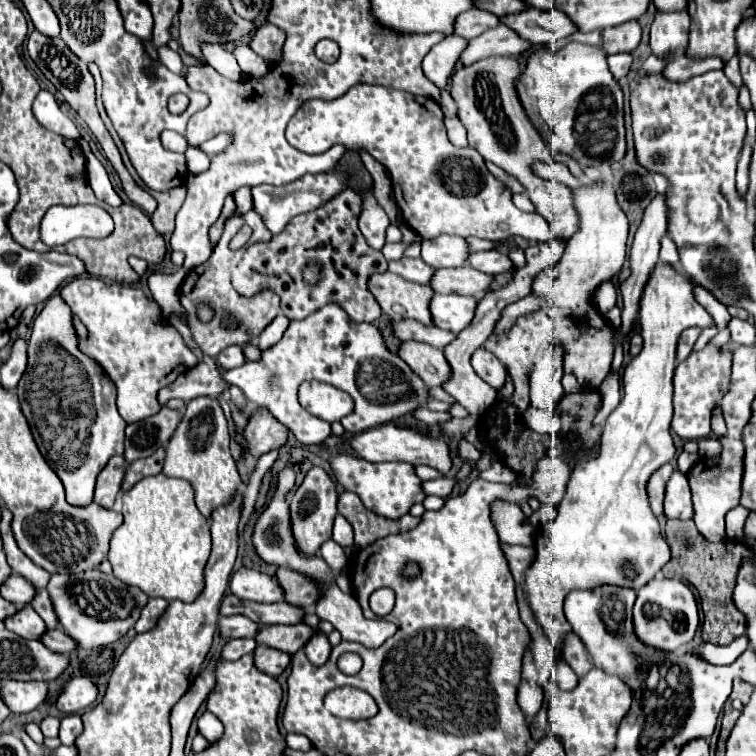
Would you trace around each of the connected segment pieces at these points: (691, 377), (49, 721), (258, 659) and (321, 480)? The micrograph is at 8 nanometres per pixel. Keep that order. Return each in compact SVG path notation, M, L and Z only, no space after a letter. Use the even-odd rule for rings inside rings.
M706 346L700 352L692 352L684 362L676 366L674 372L674 420L672 430L684 440L698 440L710 436L710 416L712 408L722 400L730 384L732 354L724 354L722 348Z
M46 716L42 722L40 722L40 728L42 728L42 734L46 738L56 738L59 733L60 720L54 718L54 716Z
M260 644L260 646L254 650L254 662L256 662L256 668L258 668L258 670L262 670L262 672L266 672L266 674L272 674L272 676L276 678L276 676L280 676L280 674L284 672L284 668L290 664L290 654Z
M312 468L302 486L296 490L296 494L290 500L290 520L292 520L292 538L296 540L296 550L304 556L318 554L322 542L332 538L332 522L338 514L336 510L336 482L322 470Z

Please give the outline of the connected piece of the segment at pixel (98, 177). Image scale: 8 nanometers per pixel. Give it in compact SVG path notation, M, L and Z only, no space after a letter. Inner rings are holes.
M82 140L82 150L84 150L84 156L86 156L86 168L88 168L88 182L96 194L98 200L110 204L110 206L120 206L122 204L122 198L114 192L112 184L110 184L110 178L104 170L104 166L98 162L98 158L92 154L88 142Z

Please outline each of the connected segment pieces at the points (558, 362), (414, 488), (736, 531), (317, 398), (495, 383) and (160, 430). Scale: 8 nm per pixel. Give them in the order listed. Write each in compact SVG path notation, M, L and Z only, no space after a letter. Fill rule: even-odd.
M556 346L548 358L538 358L536 370L530 374L530 406L542 408L550 414L556 412L558 402L564 396L562 390L562 354L564 350Z
M334 452L330 458L330 468L332 468L338 484L342 484L346 490L356 492L368 510L372 510L374 514L386 516L386 518L404 516L404 514L408 514L412 504L422 502L426 498L426 494L422 490L422 480L416 476L414 466L410 466L406 462L370 464L348 452Z
M736 506L726 514L726 534L732 540L744 538L744 522L748 518L748 510L744 506Z
M316 380L300 386L300 404L328 422L336 422L352 414L352 398L346 392Z
M478 348L472 354L472 368L486 384L490 384L496 390L500 390L506 384L506 368L486 348Z
M162 406L156 416L128 424L126 450L124 450L126 462L130 464L138 458L152 456L158 448L162 448L170 440L172 432L180 424L180 420L182 420L180 410L170 410L170 408Z

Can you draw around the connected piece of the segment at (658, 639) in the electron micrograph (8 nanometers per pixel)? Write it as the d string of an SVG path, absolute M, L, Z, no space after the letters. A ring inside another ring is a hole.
M654 578L638 590L638 600L634 604L634 628L642 642L674 652L676 648L692 642L698 624L698 604L688 584L670 578Z

